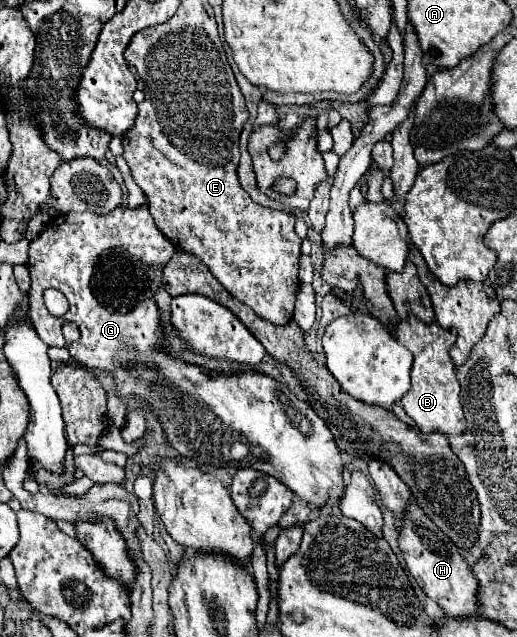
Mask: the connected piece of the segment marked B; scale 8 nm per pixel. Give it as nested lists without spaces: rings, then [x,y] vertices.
[[[413,313],[395,325],[389,325],[397,341],[413,353],[411,367],[411,389],[401,399],[407,415],[417,423],[421,433],[443,433],[461,435],[465,431],[465,415],[459,403],[459,381],[455,377],[455,365],[449,351],[457,339],[454,328],[443,329],[437,323],[423,323]]]

